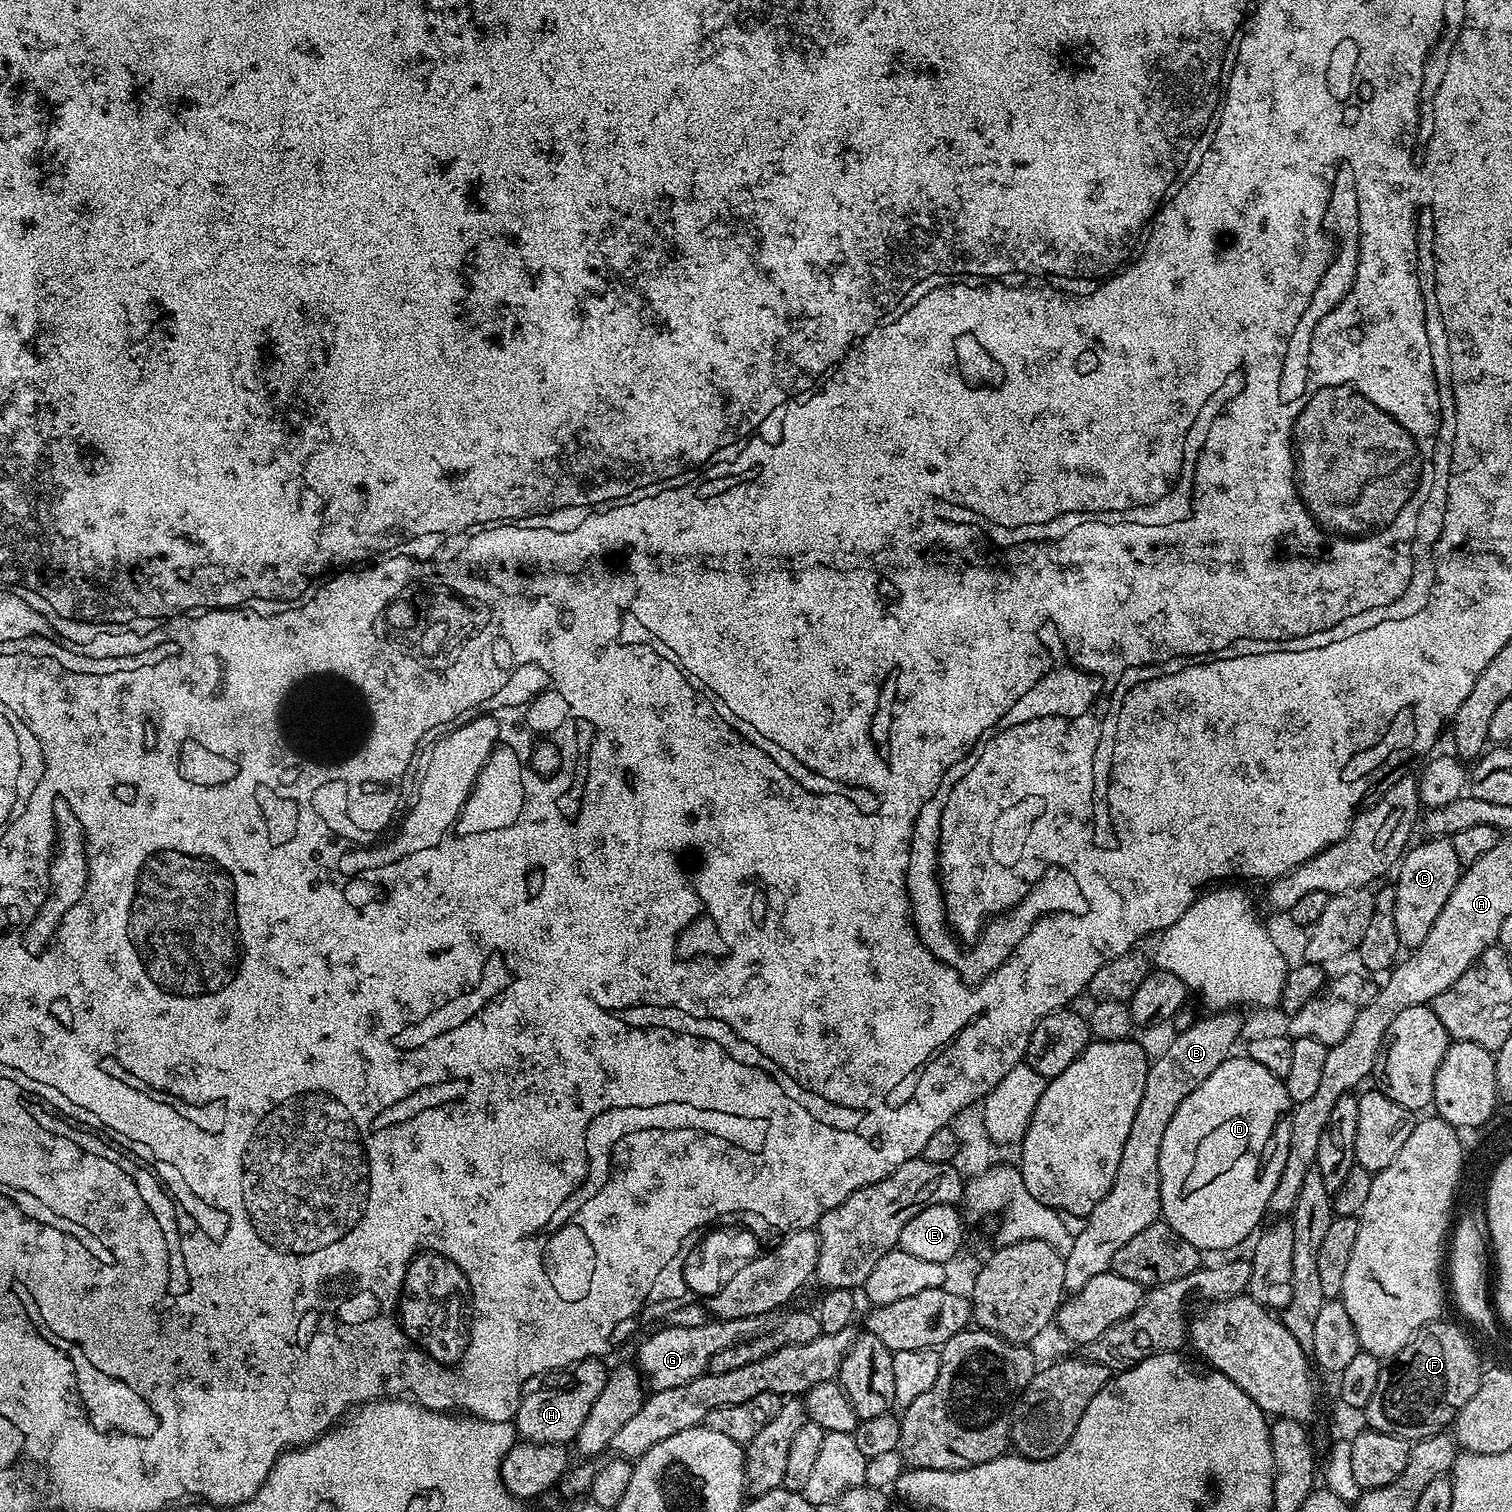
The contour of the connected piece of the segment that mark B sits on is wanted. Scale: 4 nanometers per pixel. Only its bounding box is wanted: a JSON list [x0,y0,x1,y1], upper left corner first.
[1064,1010,1240,1294]

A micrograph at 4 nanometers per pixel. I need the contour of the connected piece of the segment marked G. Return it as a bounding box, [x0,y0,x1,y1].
[635,1316,770,1392]

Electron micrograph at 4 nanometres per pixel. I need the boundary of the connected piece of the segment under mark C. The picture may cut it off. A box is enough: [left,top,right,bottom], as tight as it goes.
[1394,838,1462,950]

